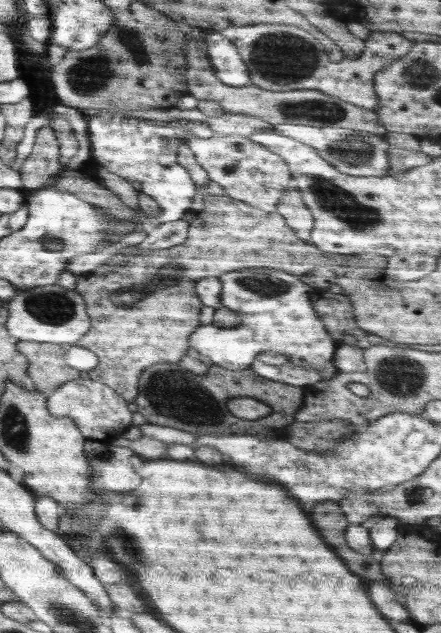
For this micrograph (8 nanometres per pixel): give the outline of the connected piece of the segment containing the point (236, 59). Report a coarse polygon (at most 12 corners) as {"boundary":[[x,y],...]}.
{"boundary":[[208,32],[207,56],[215,76],[231,86],[250,85],[236,46]]}

